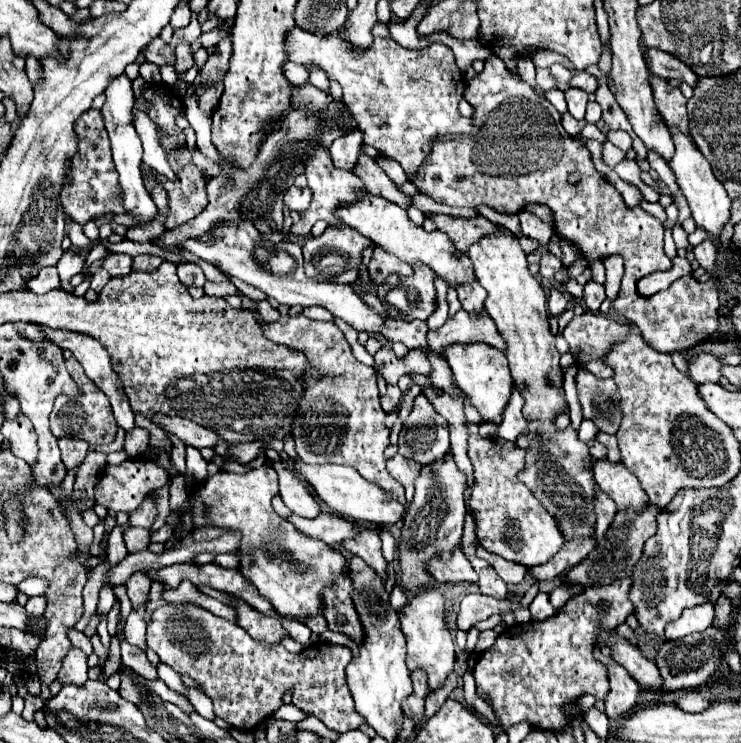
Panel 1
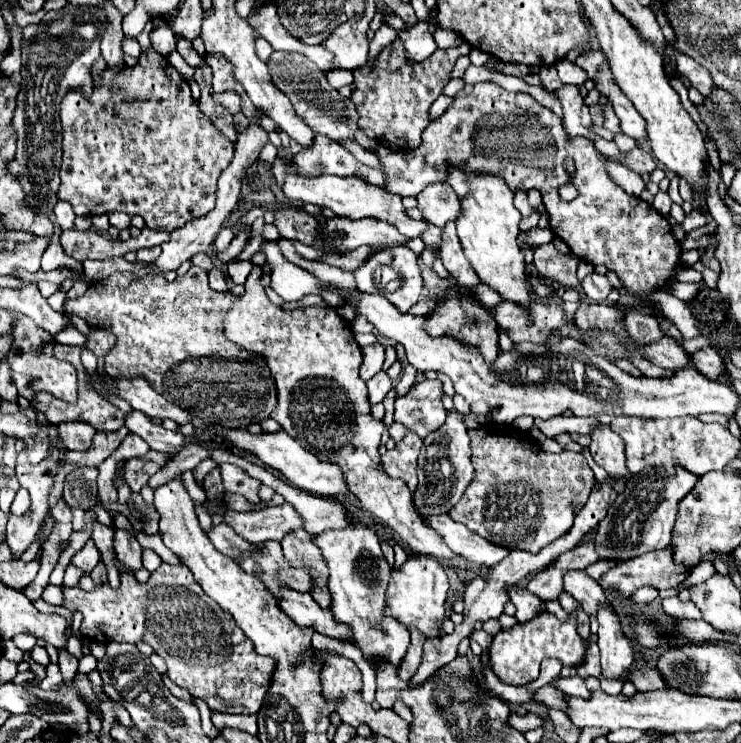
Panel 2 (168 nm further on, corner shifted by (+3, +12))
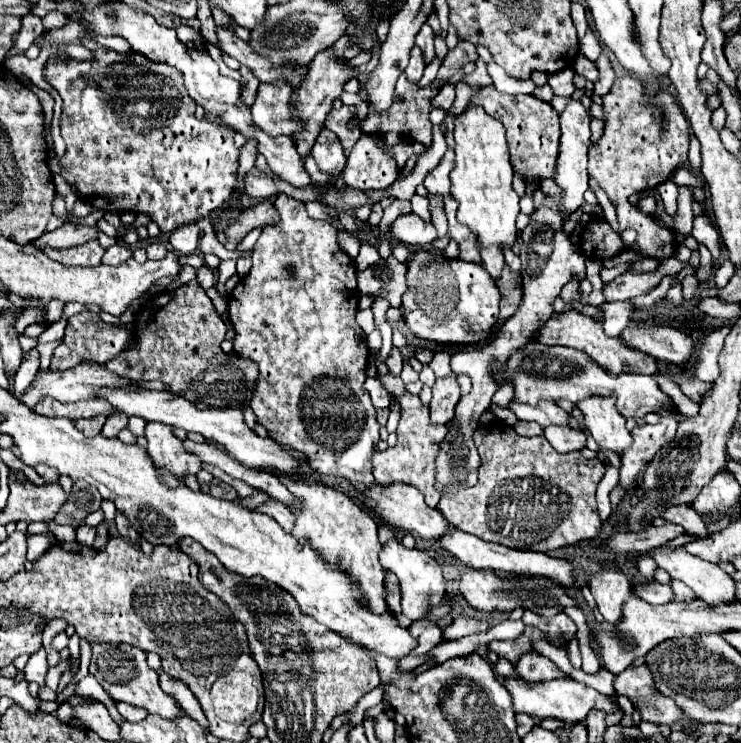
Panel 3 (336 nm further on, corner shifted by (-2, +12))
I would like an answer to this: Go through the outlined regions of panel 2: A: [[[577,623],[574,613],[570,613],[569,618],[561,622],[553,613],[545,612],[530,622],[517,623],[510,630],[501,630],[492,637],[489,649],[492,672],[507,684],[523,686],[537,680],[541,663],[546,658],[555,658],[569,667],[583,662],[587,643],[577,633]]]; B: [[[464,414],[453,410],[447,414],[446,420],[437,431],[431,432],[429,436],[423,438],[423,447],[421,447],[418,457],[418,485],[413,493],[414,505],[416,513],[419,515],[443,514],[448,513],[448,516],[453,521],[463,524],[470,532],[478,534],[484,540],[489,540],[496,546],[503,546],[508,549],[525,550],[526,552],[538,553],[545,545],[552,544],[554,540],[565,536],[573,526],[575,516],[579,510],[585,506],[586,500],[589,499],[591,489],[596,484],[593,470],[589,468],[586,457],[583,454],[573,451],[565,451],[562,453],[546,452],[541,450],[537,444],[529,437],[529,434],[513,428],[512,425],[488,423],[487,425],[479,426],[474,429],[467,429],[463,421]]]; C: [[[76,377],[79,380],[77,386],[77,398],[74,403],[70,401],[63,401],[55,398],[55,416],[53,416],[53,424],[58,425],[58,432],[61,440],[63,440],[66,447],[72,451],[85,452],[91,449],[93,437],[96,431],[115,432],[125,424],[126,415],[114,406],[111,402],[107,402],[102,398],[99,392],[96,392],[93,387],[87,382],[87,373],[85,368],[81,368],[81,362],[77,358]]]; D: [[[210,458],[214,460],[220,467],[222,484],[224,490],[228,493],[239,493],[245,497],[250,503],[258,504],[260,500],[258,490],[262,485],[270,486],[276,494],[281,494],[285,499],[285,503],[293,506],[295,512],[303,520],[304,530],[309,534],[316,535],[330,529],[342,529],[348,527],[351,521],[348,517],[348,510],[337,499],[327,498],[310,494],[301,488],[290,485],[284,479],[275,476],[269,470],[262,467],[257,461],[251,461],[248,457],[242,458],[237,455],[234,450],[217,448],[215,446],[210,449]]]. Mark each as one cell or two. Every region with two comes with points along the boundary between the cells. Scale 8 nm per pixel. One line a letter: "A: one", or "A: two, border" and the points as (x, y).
A: one
B: two, border (468, 430), (473, 478), (448, 512)
C: two, border (58, 425), (62, 421), (78, 420), (89, 423), (96, 430)
D: two, border (218, 465), (226, 462), (233, 463), (262, 484)

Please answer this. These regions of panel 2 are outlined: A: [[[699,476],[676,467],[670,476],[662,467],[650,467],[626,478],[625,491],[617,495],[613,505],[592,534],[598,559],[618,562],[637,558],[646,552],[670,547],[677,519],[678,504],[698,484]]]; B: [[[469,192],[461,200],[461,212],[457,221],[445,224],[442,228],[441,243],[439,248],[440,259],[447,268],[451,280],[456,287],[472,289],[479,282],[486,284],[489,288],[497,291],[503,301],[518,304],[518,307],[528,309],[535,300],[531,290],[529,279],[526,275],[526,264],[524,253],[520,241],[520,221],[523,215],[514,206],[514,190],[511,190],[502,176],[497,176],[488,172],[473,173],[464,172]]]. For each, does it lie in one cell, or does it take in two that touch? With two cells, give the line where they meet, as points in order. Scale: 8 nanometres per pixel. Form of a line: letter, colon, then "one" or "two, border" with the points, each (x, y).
A: one
B: two, border (454, 222), (462, 252), (472, 265), (480, 281)

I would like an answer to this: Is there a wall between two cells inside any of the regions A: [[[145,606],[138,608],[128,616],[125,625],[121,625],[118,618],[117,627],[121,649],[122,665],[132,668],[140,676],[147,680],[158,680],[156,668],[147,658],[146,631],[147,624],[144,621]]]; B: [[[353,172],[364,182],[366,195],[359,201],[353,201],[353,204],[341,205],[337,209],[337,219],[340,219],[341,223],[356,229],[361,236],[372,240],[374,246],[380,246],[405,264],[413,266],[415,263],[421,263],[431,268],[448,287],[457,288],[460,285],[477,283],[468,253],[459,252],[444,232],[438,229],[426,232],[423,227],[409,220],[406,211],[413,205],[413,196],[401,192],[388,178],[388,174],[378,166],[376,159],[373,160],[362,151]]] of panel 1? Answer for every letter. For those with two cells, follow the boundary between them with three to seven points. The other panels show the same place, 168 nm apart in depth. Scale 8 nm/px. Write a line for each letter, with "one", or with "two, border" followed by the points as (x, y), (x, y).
A: two, border (124, 625), (123, 638), (144, 651)
B: two, border (366, 193), (370, 192), (373, 195), (381, 195), (406, 210)

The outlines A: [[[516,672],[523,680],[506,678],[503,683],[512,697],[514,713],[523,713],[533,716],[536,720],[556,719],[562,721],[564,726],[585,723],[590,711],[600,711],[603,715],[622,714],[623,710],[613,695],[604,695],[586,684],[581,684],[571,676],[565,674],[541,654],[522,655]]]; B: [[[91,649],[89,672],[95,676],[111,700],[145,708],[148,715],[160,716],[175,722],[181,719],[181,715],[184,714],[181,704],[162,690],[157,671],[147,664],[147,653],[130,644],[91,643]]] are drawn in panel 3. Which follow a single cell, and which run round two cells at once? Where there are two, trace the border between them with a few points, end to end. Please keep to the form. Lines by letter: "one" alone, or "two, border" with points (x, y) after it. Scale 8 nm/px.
A: two, border (570, 679), (555, 678), (530, 683), (522, 680)
B: one

